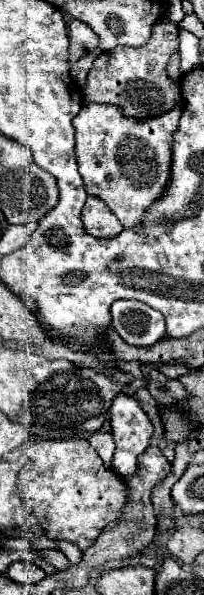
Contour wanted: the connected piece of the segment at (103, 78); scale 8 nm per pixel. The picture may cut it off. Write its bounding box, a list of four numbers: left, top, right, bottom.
[82,18,180,118]

